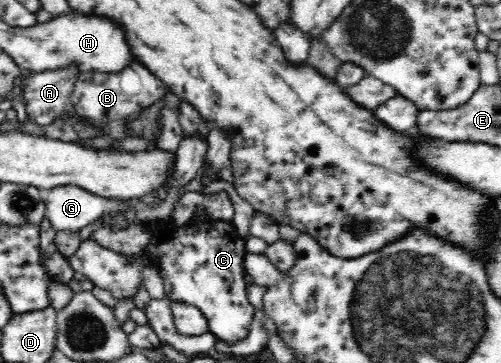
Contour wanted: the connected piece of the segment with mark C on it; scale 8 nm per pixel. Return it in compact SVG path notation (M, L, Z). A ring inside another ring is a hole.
M193 218L178 227L174 220L157 219L143 222L142 227L148 235L142 252L149 253L151 265L159 265L169 301L201 309L217 339L231 344L245 339L250 333L255 307L247 299L246 238L239 235L233 222Z

